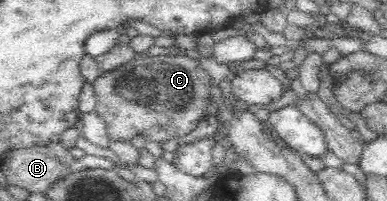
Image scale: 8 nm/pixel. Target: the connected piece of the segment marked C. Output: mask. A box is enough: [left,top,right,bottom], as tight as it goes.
[93,53,210,144]

